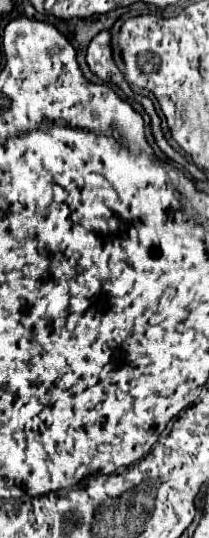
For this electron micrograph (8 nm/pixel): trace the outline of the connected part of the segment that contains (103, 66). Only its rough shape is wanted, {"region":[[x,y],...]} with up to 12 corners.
{"region":[[100,31],[88,45],[90,71],[134,97],[110,51],[110,33]]}

